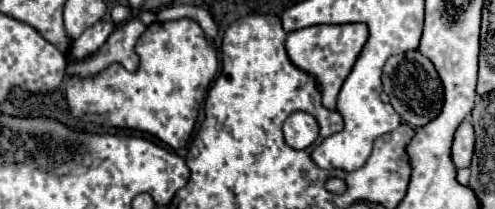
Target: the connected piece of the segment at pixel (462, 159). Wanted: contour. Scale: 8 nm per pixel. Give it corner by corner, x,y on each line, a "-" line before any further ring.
470,119
462,121
462,125
458,125
456,133
454,133
454,141
452,141
452,163
460,169
460,167
468,167
470,159
474,153
474,129

